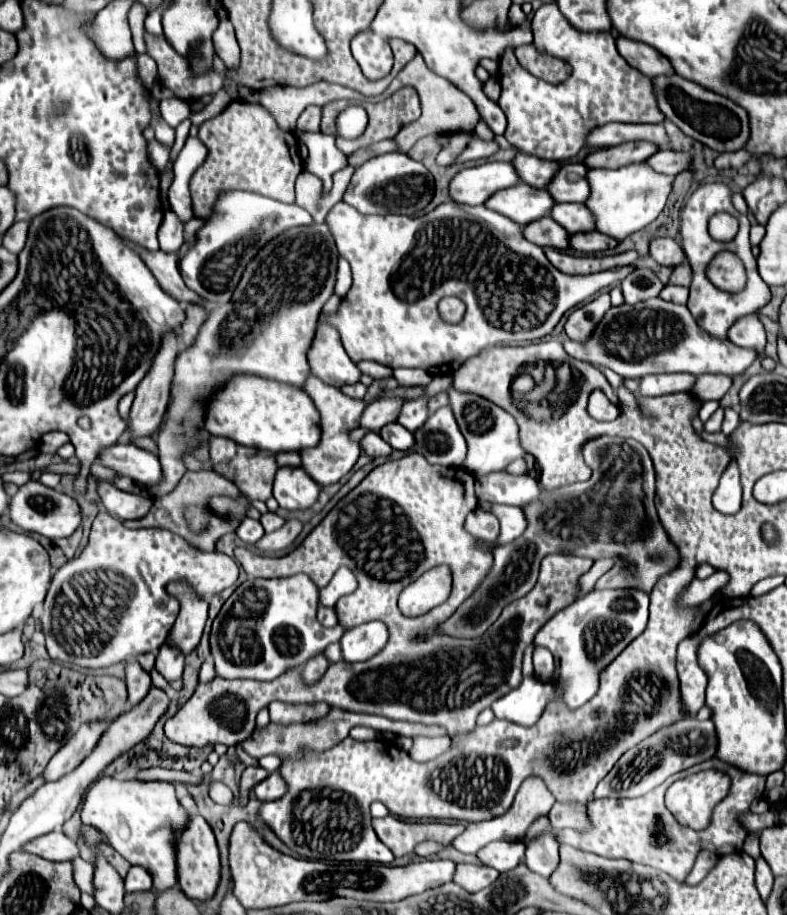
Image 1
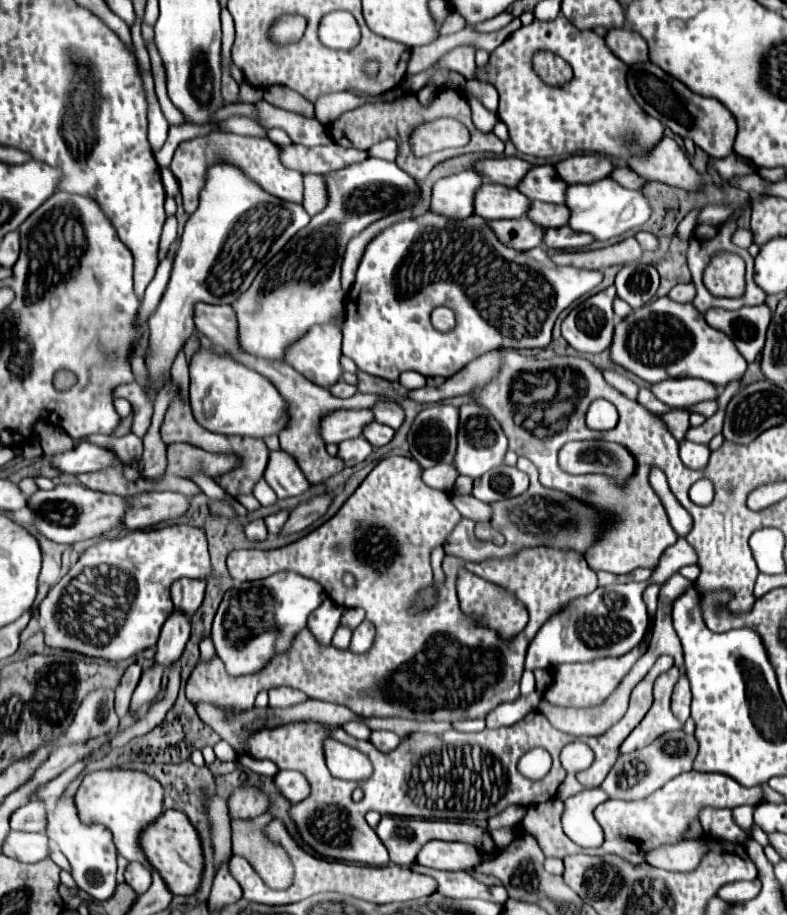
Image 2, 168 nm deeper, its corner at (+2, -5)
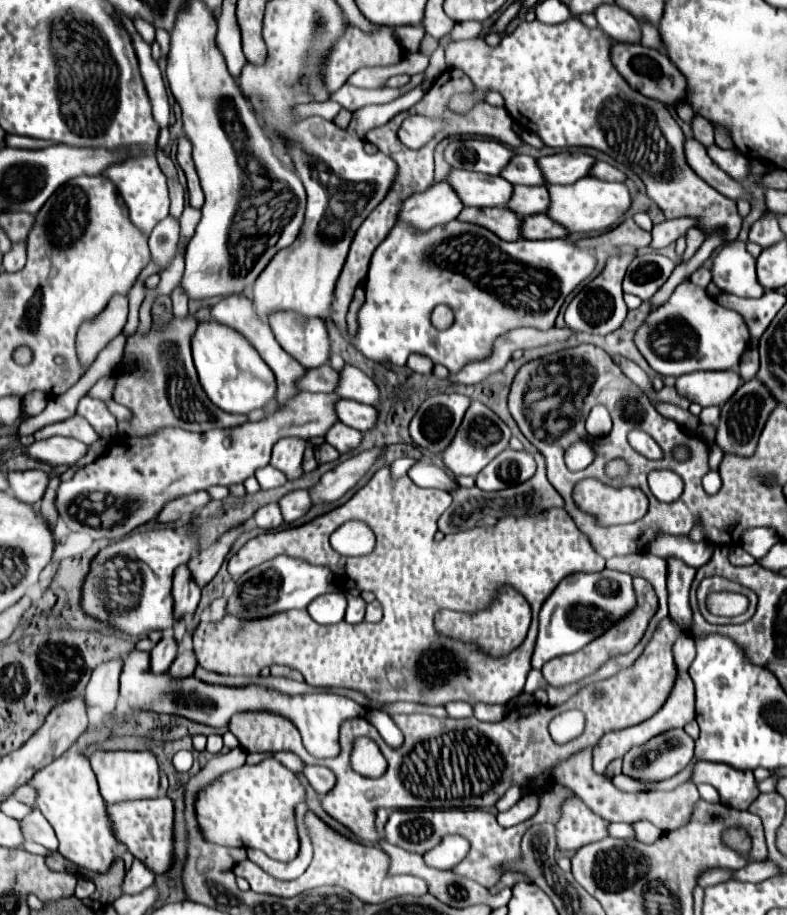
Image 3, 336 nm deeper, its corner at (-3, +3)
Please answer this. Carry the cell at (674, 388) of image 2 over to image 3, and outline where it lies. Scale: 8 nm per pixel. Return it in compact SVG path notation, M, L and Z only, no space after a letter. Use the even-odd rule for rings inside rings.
M695 371L695 373L687 373L675 379L675 389L679 395L687 397L691 403L699 403L701 407L709 407L709 405L723 405L741 385L741 377L737 371Z

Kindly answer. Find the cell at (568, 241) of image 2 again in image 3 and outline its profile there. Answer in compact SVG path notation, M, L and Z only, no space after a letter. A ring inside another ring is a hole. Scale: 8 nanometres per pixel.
M535 215L535 217L525 217L523 219L523 237L525 239L563 239L567 237L569 231L553 221L547 215Z

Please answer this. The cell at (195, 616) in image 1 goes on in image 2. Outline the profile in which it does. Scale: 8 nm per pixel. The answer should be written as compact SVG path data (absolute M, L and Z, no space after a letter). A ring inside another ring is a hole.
M186 577L178 579L172 585L172 601L178 609L192 615L202 605L204 589L206 589L204 579L186 579Z

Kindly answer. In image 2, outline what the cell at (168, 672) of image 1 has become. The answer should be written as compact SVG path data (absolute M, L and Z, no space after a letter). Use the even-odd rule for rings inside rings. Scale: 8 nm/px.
M174 609L174 613L166 619L160 639L158 639L158 651L156 651L156 663L162 663L166 669L170 669L172 663L176 663L188 643L190 637L190 617L186 617L184 611Z

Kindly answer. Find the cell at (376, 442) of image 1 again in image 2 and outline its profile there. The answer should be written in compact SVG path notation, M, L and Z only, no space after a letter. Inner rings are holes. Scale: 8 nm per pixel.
M362 437L338 443L338 457L344 461L346 467L354 467L356 463L362 463L370 453L372 453L372 445Z

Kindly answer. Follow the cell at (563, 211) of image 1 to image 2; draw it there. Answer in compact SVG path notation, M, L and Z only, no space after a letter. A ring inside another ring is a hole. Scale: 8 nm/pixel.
M530 201L530 211L526 213L526 217L544 227L564 227L568 223L568 215L570 211L566 211L566 205L550 205L550 203L540 203L540 201Z

